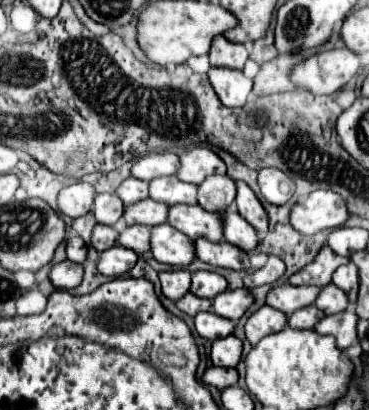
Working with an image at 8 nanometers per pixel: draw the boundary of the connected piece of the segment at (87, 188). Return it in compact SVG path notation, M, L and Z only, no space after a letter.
M76 182L72 186L66 186L58 194L56 212L70 216L70 218L84 216L86 212L90 212L90 204L94 200L94 194L96 194L94 188L86 182Z

